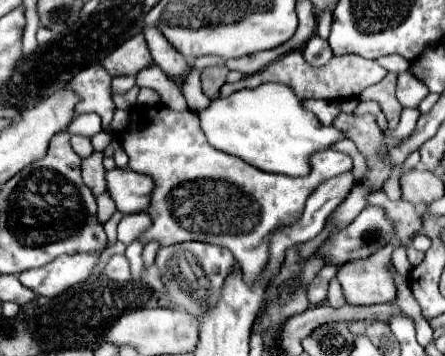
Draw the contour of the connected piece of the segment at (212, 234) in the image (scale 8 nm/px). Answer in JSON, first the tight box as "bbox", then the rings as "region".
{"bbox":[118,105,352,283],"region":[[[160,105],[148,109],[146,113],[134,110],[131,114],[128,127],[118,135],[122,149],[130,157],[128,167],[136,173],[148,175],[154,181],[150,205],[146,207],[146,215],[150,215],[152,225],[140,233],[138,241],[142,245],[156,241],[160,247],[176,245],[176,243],[186,243],[186,241],[202,241],[202,243],[212,243],[220,245],[232,251],[236,257],[242,277],[246,283],[256,283],[260,275],[264,273],[268,265],[268,243],[270,235],[276,233],[280,227],[290,227],[296,225],[298,219],[302,217],[306,197],[314,187],[318,187],[322,181],[340,175],[344,171],[352,169],[352,159],[346,153],[338,153],[332,149],[314,153],[310,157],[310,173],[302,177],[288,177],[288,175],[276,175],[276,173],[264,173],[260,169],[254,169],[252,165],[244,163],[238,157],[230,157],[228,153],[222,153],[206,143],[206,137],[202,137],[202,131],[198,127],[198,115],[190,109],[186,111],[174,111],[166,105]]]}

